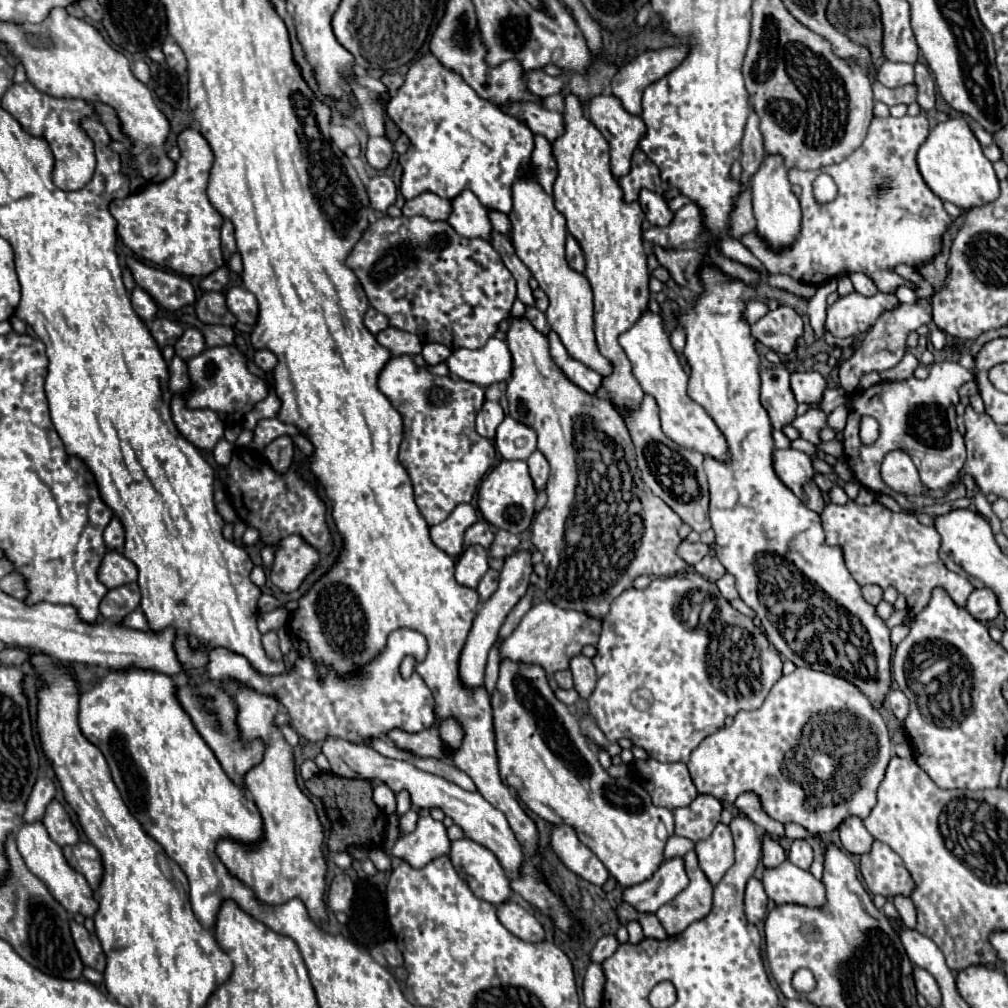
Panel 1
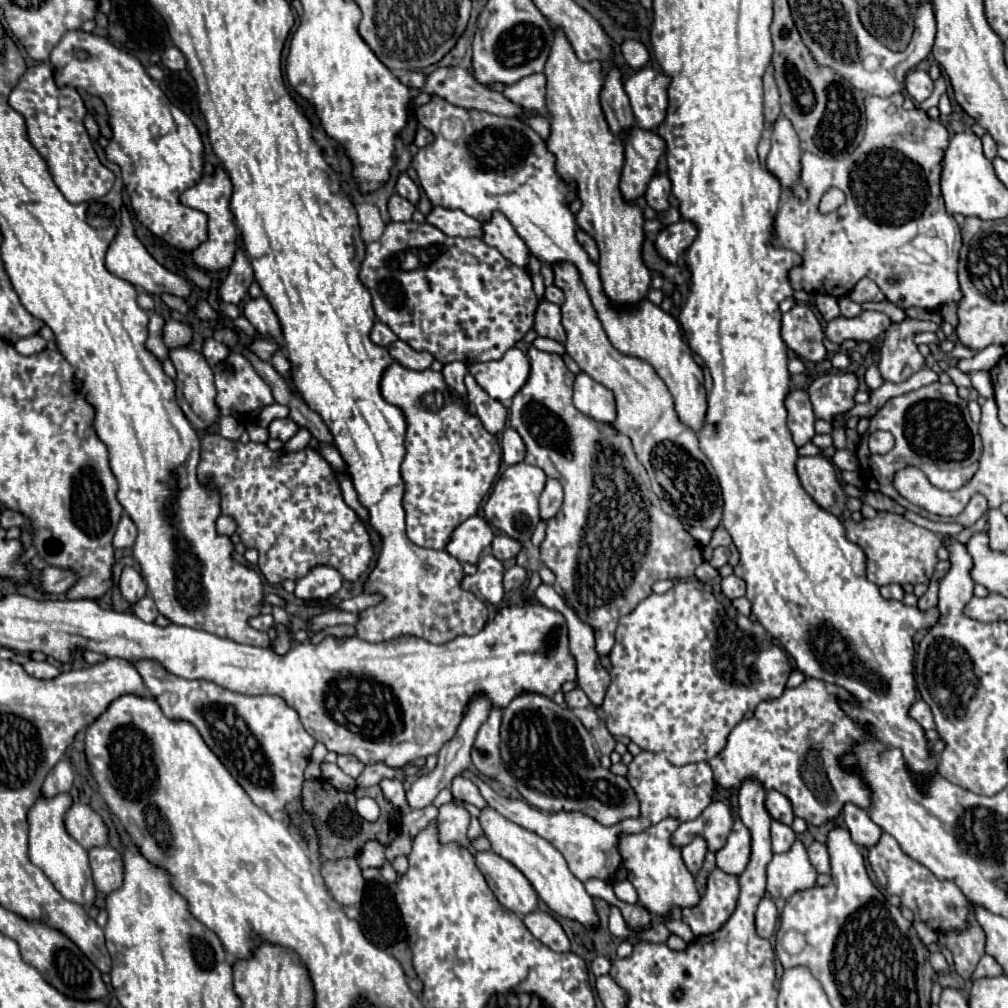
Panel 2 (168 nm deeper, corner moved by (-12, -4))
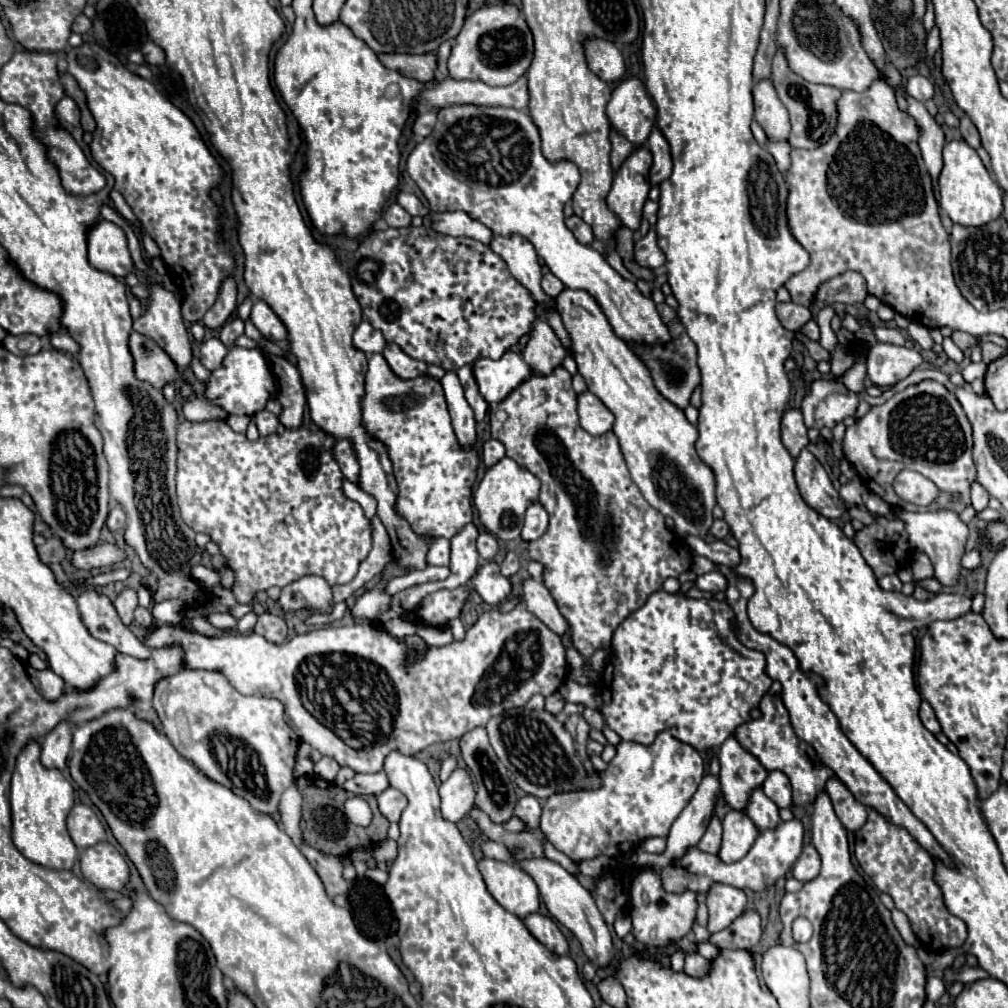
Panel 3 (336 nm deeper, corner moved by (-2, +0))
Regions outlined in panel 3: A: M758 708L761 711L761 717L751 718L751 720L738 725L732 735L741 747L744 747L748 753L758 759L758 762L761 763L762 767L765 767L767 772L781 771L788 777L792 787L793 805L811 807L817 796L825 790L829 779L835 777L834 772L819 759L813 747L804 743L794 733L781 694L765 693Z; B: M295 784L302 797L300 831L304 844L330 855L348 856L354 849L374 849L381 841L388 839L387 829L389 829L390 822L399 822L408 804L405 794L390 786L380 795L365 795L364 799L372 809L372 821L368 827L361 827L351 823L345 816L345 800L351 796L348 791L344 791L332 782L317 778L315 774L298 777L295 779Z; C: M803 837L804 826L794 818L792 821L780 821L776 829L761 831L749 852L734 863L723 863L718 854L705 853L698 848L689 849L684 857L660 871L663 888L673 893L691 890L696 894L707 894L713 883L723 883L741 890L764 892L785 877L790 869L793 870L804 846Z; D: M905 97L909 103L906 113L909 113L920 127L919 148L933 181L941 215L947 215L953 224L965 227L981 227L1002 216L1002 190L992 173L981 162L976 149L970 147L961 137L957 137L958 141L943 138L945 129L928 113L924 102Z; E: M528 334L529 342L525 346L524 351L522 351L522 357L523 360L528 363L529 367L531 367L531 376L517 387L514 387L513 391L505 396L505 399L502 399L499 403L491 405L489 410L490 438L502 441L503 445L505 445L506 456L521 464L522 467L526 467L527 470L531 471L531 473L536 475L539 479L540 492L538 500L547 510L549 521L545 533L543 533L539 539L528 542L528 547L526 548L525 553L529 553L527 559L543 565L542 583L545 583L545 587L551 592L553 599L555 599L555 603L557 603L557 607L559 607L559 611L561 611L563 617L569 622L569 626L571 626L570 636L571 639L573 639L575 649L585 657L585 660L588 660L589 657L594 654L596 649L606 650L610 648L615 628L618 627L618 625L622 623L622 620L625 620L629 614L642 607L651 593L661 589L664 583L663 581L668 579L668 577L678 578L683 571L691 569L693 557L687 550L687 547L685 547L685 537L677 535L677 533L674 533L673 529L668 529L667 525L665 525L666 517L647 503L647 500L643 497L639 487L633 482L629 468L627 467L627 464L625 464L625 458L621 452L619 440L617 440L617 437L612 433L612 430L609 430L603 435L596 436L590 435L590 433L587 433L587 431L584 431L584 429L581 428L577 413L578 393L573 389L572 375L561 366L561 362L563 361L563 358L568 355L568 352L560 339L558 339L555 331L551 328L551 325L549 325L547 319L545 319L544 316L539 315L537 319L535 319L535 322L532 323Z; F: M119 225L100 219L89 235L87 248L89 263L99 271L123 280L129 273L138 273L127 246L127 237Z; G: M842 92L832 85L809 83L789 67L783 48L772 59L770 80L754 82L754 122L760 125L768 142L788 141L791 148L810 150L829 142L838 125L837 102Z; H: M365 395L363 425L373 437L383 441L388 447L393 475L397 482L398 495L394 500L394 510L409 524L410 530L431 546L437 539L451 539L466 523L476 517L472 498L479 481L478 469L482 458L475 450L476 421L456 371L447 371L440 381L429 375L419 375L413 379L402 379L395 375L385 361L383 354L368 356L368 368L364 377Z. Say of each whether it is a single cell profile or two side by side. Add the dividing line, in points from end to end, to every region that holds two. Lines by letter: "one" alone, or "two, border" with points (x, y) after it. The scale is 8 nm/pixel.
A: one
B: two, border (376, 796), (378, 809), (390, 821)
C: one
D: two, border (947, 139), (941, 150), (942, 166), (937, 178), (937, 196)
E: two, border (560, 366), (557, 365), (547, 374), (532, 372)
F: one
G: two, border (770, 79), (778, 99), (789, 115), (790, 132), (788, 140)
H: two, border (440, 381), (454, 432), (462, 445), (472, 448)

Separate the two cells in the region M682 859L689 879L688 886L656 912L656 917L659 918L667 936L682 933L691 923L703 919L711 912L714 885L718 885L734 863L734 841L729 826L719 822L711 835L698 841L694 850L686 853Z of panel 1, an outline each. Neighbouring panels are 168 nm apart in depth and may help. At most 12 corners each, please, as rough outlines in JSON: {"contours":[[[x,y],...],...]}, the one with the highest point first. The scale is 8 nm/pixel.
{"contours":[[[729,826],[696,843],[699,868],[718,885],[734,863]],[[694,850],[682,857],[688,886],[656,912],[667,936],[713,907]]]}

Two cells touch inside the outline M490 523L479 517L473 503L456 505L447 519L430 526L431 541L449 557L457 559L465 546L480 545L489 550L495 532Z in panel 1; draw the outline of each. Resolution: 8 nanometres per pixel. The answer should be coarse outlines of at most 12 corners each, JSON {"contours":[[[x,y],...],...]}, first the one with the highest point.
{"contours":[[[473,503],[456,505],[430,526],[431,541],[457,559],[464,533],[479,518]],[[479,517],[464,533],[465,546],[489,550],[494,528]]]}

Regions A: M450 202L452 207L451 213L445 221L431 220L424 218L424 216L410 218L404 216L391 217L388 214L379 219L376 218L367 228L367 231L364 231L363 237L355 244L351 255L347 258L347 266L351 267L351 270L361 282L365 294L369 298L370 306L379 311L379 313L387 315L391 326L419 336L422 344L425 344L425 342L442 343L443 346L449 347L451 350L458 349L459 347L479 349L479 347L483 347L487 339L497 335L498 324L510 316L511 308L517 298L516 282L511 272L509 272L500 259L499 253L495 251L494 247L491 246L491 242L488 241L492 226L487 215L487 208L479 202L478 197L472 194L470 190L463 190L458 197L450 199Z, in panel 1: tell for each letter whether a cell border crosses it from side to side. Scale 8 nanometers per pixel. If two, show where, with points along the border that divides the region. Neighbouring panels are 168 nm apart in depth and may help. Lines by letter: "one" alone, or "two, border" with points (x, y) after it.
A: two, border (447, 220), (446, 222), (464, 237), (479, 237), (487, 240)

